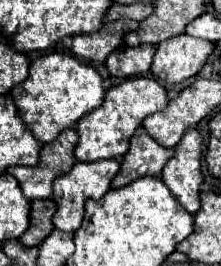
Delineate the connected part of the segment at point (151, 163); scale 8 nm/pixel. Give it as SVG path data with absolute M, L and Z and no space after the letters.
M139 133L131 139L131 149L123 157L121 171L113 179L113 187L125 187L139 177L161 177L165 163L173 157L173 149L161 147L151 135Z

